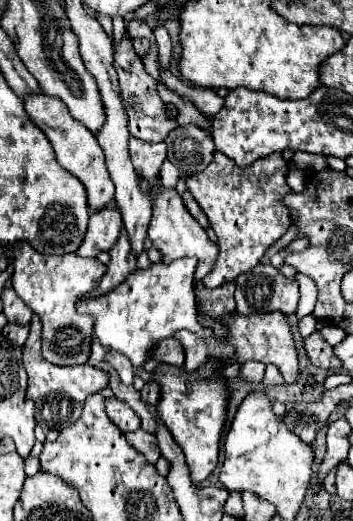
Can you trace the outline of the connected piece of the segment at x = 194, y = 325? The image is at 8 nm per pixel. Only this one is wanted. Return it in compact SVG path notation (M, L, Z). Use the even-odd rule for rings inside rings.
M181 257L171 263L151 263L147 269L135 269L113 291L99 297L81 297L77 311L95 317L95 337L105 349L119 351L131 359L135 367L141 367L151 353L153 343L171 337L177 329L189 329L199 337L209 337L213 331L203 327L197 319L193 273L197 259Z

